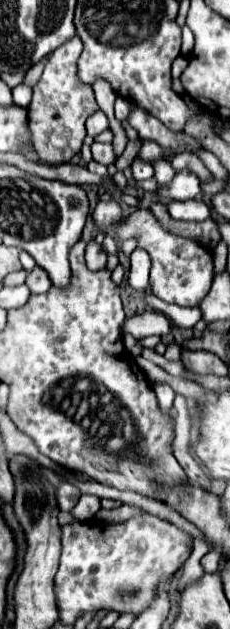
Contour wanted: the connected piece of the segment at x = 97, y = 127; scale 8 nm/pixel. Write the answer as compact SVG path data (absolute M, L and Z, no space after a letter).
M97 110L93 116L87 118L87 134L89 136L95 138L95 136L99 136L105 130L109 130L109 120L107 120L107 116L101 110Z

